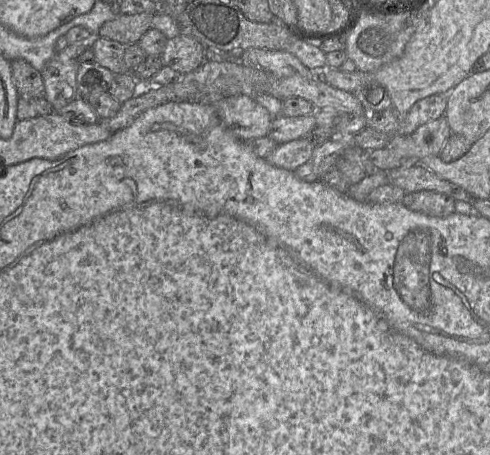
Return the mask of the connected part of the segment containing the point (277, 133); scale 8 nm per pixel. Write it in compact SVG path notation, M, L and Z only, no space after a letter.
M314 114L300 117L279 115L273 119L268 137L281 145L306 137L315 127L316 118Z

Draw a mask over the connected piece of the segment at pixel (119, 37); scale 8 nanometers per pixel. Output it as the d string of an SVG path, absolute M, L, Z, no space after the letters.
M156 13L120 14L116 19L105 22L97 37L117 41L123 45L138 43L151 28Z

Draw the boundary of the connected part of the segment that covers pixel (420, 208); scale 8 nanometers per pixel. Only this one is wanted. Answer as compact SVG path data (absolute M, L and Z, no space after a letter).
M434 191L408 193L401 203L409 210L432 217L446 217L455 212L455 200L446 194Z

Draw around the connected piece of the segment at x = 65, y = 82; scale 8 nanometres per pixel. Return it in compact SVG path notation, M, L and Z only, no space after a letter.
M56 53L40 72L45 98L52 105L53 112L80 98L76 84L77 67L77 61L61 60Z

